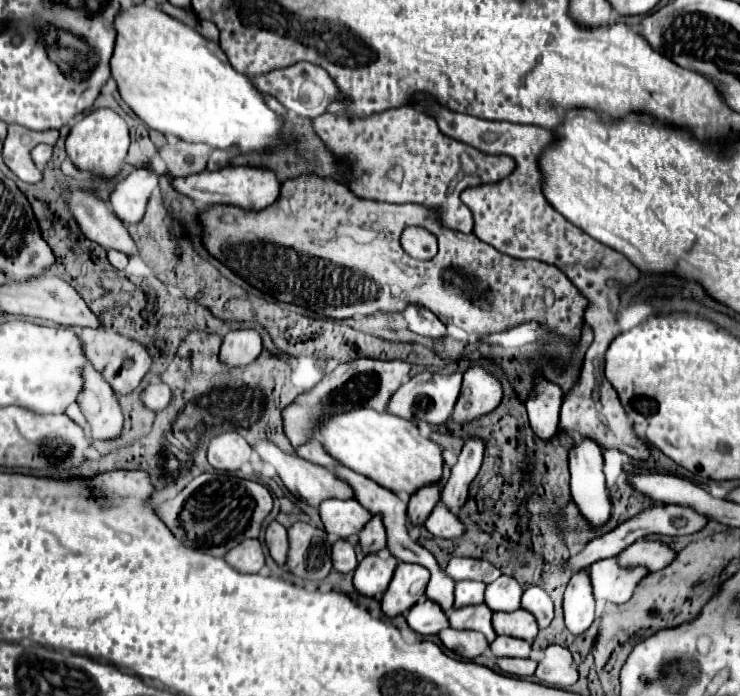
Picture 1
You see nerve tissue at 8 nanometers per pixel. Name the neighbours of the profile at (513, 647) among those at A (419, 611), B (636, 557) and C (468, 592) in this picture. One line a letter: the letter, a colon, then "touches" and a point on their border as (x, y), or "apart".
A: apart
B: apart
C: apart

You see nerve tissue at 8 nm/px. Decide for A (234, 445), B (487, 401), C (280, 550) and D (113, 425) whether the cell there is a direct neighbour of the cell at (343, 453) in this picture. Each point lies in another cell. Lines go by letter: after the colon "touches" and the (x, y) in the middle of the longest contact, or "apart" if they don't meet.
A: apart
B: apart
C: apart
D: apart

